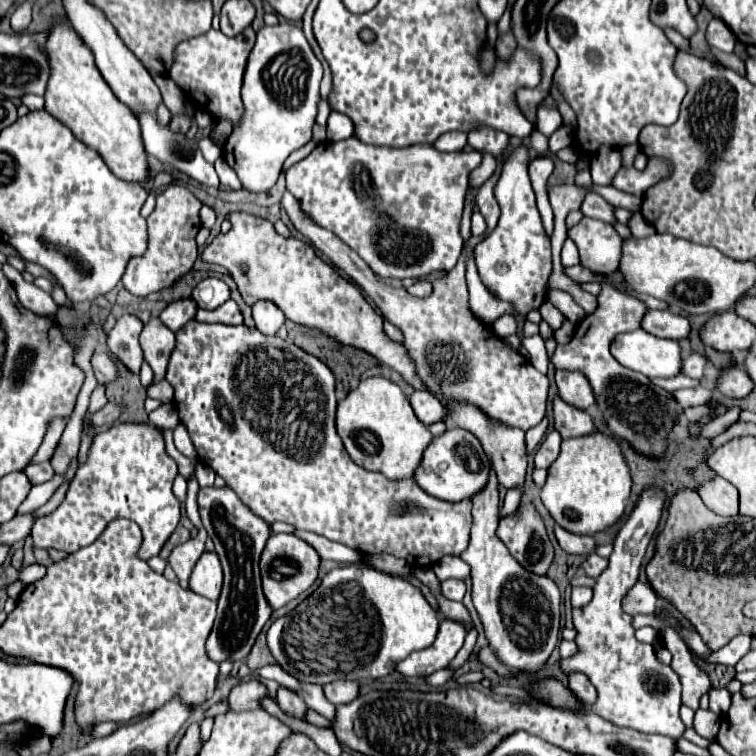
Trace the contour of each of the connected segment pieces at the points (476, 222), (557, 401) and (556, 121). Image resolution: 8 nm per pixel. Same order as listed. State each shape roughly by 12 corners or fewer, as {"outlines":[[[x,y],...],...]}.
{"outlines":[[[478,209],[471,218],[471,233],[480,236],[486,231],[486,222]],[[560,397],[552,401],[554,429],[562,439],[594,431],[586,411]],[[538,109],[536,127],[550,137],[560,125],[558,109]]]}

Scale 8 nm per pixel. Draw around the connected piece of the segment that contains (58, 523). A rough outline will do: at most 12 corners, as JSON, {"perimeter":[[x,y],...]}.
{"perimeter":[[116,423],[92,439],[64,501],[32,527],[74,553],[114,519],[158,555],[180,521],[162,435]]}

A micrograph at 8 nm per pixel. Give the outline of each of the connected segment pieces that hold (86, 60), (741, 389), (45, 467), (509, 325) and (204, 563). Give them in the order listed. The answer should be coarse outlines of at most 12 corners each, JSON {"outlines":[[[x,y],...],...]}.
{"outlines":[[[66,19],[52,23],[44,109],[144,185],[140,123]],[[722,367],[716,391],[746,397],[754,389],[744,367]],[[32,463],[24,469],[32,485],[54,477],[50,463]],[[510,315],[494,323],[494,331],[502,339],[516,331],[516,321]],[[202,553],[190,589],[218,601],[222,567],[216,553]]]}

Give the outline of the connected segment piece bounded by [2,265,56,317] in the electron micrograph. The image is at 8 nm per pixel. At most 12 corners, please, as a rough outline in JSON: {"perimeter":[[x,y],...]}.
{"perimeter":[[4,265],[18,299],[28,311],[56,315],[56,303],[12,265]]}

